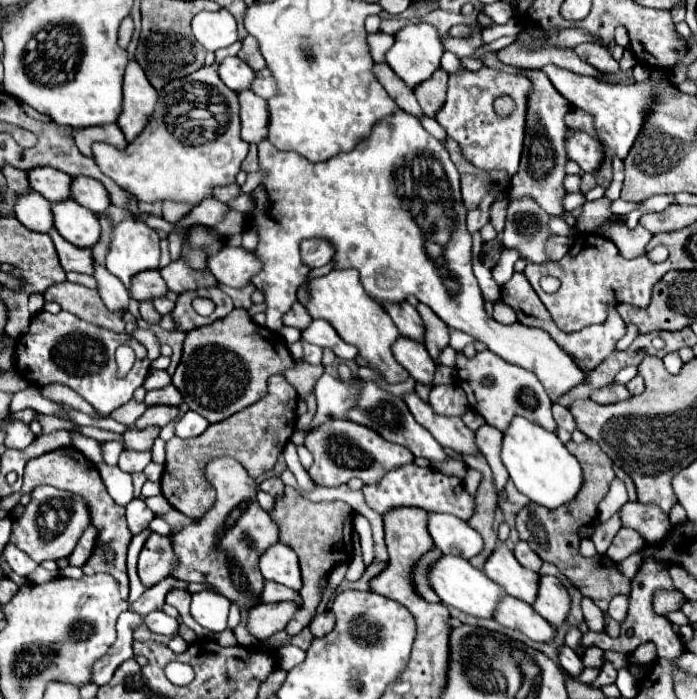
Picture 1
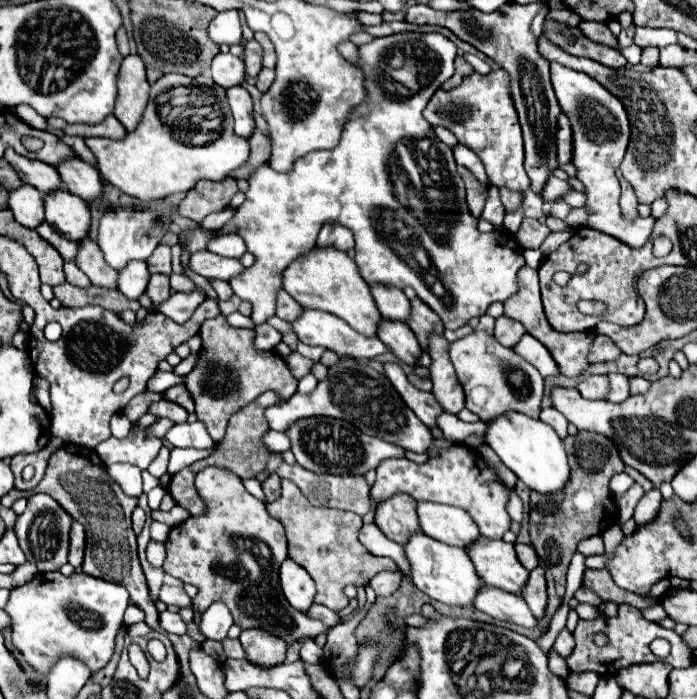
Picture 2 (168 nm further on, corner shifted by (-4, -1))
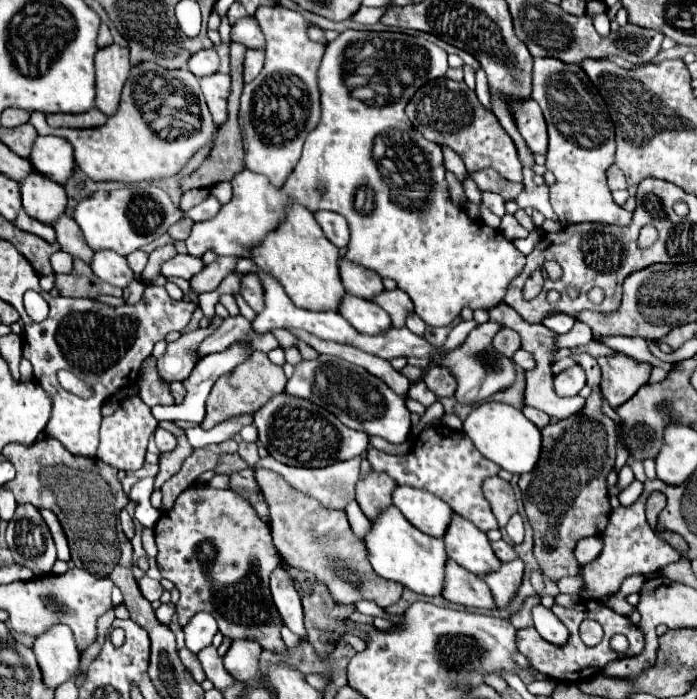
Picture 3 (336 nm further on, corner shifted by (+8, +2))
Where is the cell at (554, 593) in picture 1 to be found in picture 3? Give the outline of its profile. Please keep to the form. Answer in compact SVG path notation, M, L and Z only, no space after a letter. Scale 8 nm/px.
M516 559L512 563L504 563L498 571L492 571L484 575L484 581L488 583L496 603L500 609L506 609L510 601L516 597L524 575L524 561Z

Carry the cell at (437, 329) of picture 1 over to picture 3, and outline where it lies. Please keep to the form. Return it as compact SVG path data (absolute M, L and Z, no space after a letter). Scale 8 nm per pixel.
M402 289L382 291L382 295L376 297L374 303L378 303L378 305L390 315L394 327L404 327L406 317L408 317L410 313L414 313L414 305L412 305L410 297L404 295Z

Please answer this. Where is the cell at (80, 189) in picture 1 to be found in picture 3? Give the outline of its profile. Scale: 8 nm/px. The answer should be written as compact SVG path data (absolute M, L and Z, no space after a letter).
M50 135L38 137L38 141L32 147L30 163L38 173L46 175L58 185L66 185L66 181L72 179L76 167L72 145L66 139L50 137Z

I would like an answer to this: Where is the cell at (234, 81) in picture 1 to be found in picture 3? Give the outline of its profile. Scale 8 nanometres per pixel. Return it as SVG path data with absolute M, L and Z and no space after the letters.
M206 49L200 51L196 55L192 55L192 59L188 61L188 69L196 75L196 77L206 77L216 73L220 67L220 57L214 49Z

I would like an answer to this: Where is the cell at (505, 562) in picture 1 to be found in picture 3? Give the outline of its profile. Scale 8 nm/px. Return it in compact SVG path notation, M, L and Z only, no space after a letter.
M456 513L452 515L444 543L448 557L478 577L492 573L502 565L502 561L494 555L486 533Z

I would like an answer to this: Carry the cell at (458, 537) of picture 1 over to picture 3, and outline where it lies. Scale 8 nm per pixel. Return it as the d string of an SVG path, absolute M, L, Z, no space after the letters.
M396 487L396 493L392 493L392 503L412 525L432 537L444 537L452 521L450 505L428 491L414 487Z

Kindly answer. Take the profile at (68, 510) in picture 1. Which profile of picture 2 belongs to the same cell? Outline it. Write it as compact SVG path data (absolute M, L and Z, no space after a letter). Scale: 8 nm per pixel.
M34 494L32 498L28 498L28 506L26 506L24 514L18 516L16 526L14 526L20 548L26 554L26 560L32 562L40 572L60 570L60 566L68 562L66 556L68 556L68 542L70 542L70 538L68 538L70 524L72 524L72 518L48 494Z

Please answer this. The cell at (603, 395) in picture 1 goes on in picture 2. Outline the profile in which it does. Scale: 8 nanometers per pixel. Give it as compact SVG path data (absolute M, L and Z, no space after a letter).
M588 376L584 378L576 390L582 394L582 398L586 400L598 400L604 398L608 392L608 378L606 376Z

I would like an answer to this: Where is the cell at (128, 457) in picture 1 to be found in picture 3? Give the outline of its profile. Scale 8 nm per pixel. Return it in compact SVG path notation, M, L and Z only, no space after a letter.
M132 397L120 403L114 415L102 419L102 429L100 429L100 447L98 447L98 459L112 465L118 471L136 471L144 465L144 455L146 455L146 445L150 435L156 431L158 421L152 417L150 409L140 401L140 397Z

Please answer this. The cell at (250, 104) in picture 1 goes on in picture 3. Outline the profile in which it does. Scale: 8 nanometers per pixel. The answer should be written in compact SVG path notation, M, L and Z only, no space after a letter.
M216 73L216 75L208 75L200 79L202 85L202 93L206 97L206 103L210 107L210 113L214 117L214 123L218 127L222 127L228 119L228 111L226 111L226 103L228 103L228 95L230 95L230 77Z

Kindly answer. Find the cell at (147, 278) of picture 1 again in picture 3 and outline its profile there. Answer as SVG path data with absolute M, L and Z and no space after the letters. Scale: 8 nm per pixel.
M114 251L94 253L94 259L92 259L90 267L92 267L96 277L100 277L102 281L106 281L106 283L110 283L114 287L122 287L124 289L136 279L136 275L130 269L126 257L120 257Z

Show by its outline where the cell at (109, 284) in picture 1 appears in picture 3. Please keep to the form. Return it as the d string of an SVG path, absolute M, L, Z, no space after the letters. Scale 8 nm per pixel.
M62 215L52 227L56 229L62 251L70 253L74 259L80 259L88 265L92 263L94 251L88 247L88 243L84 243L84 235L80 235L80 227L74 223L74 219Z

